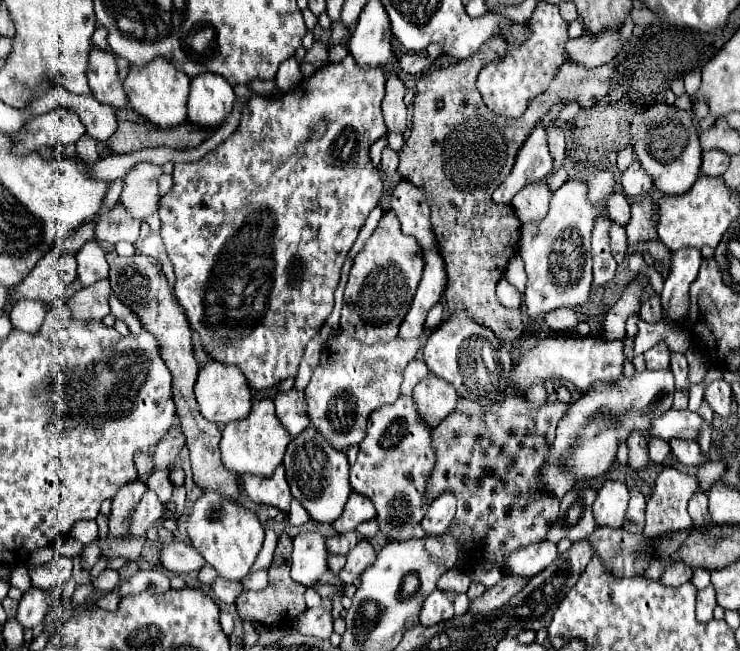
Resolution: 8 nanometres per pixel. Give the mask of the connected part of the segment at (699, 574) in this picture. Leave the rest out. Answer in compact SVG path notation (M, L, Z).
M694 569L694 577L692 577L692 583L698 587L698 589L704 589L710 585L710 571L708 569Z

